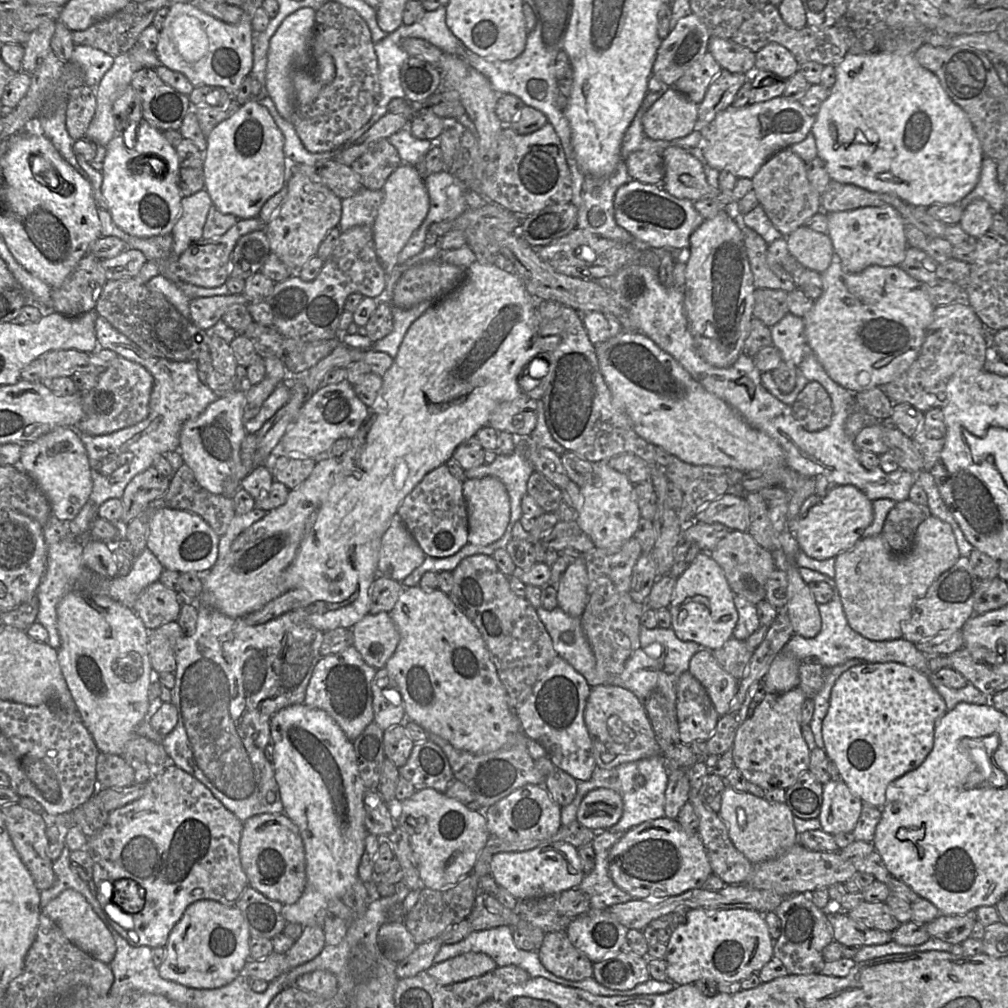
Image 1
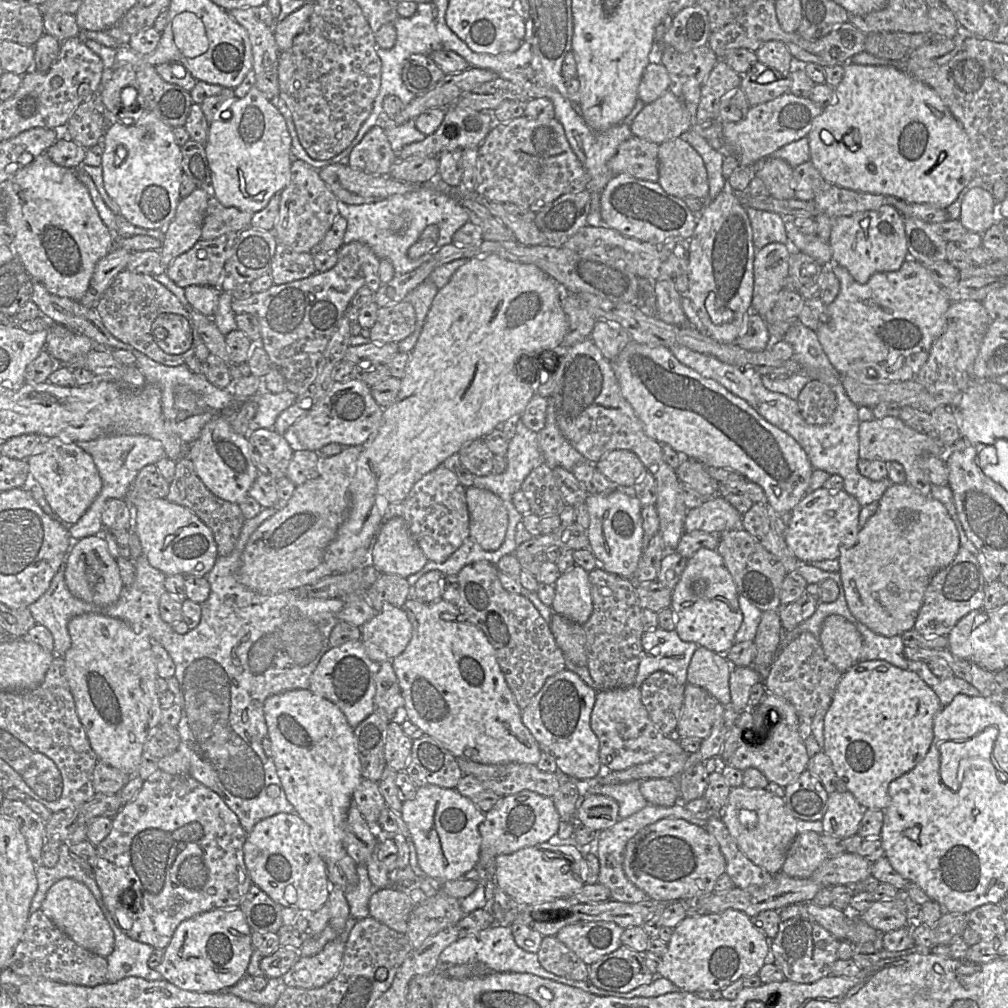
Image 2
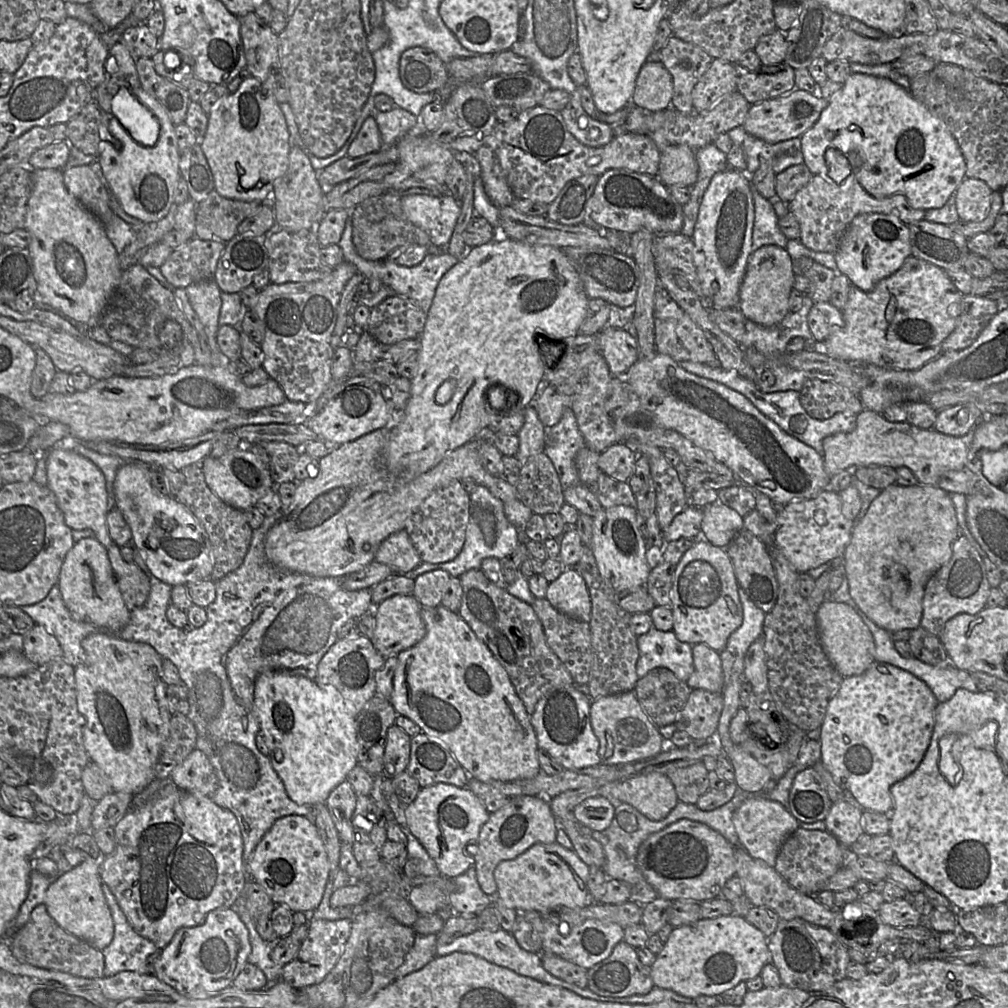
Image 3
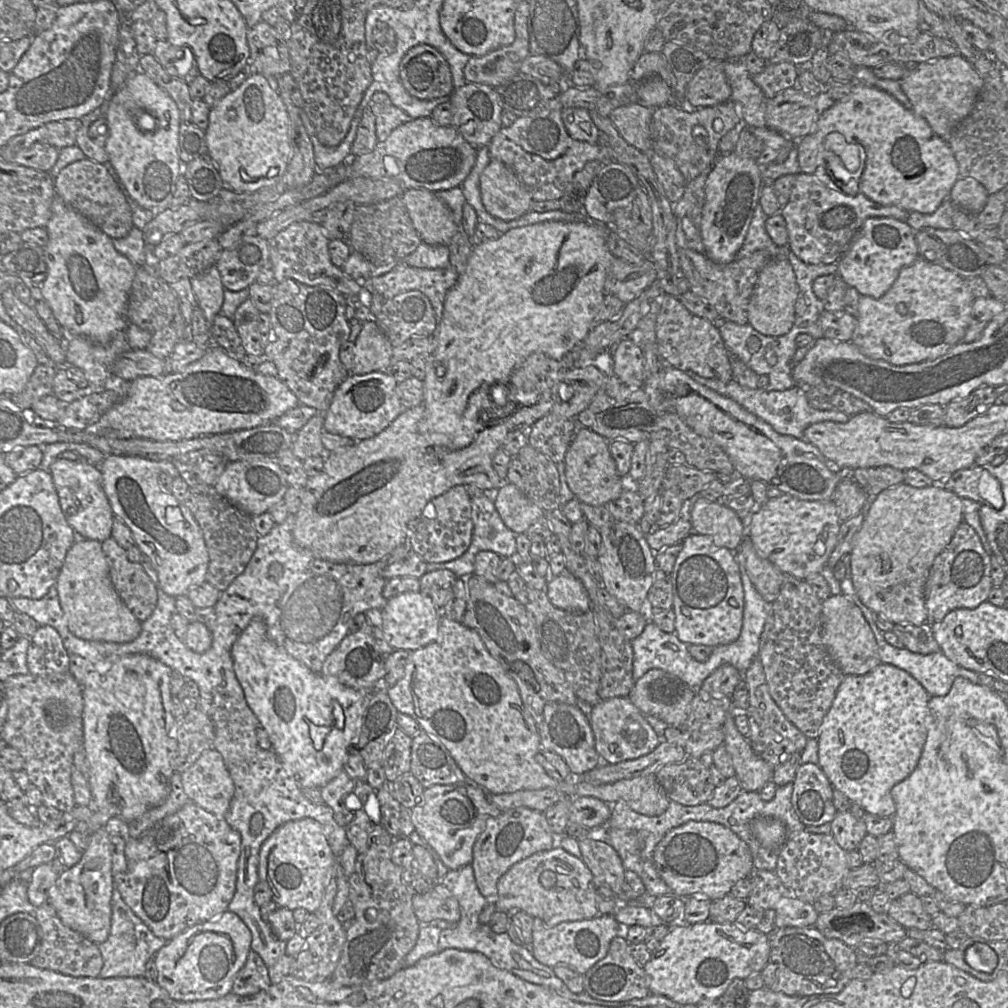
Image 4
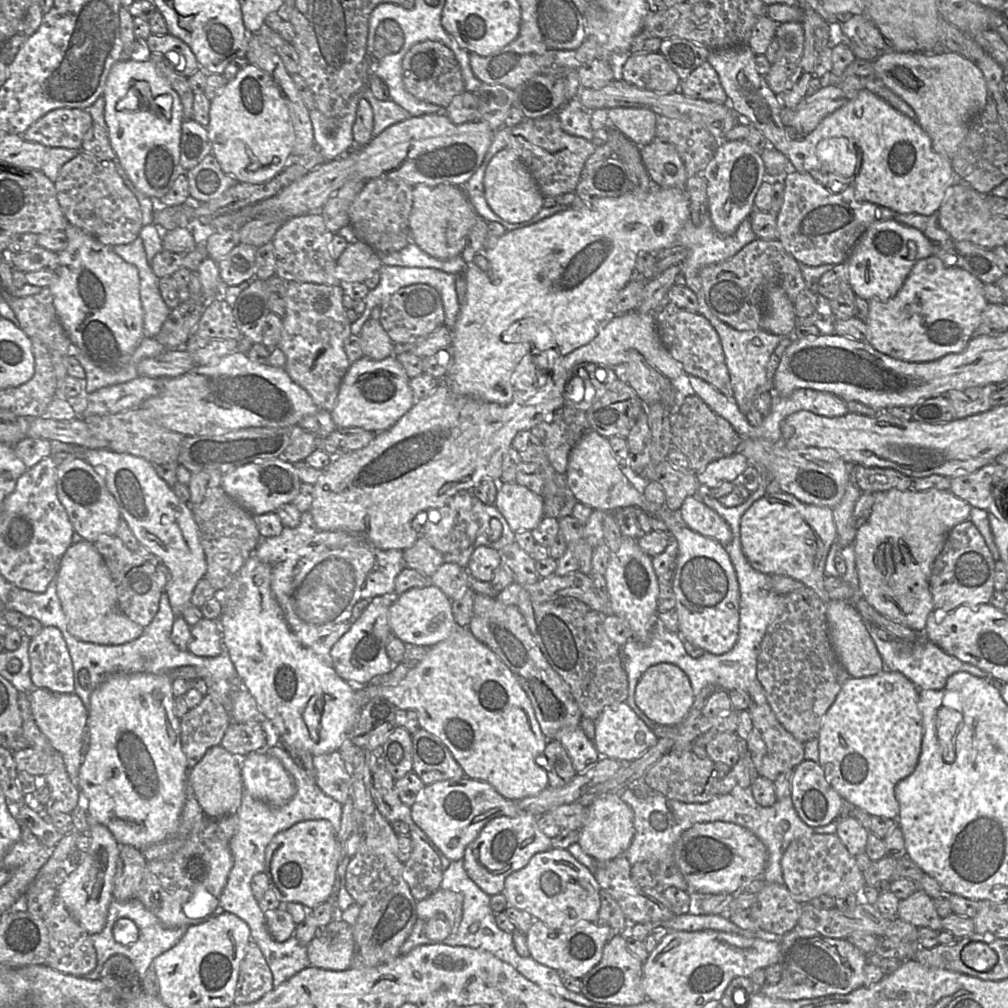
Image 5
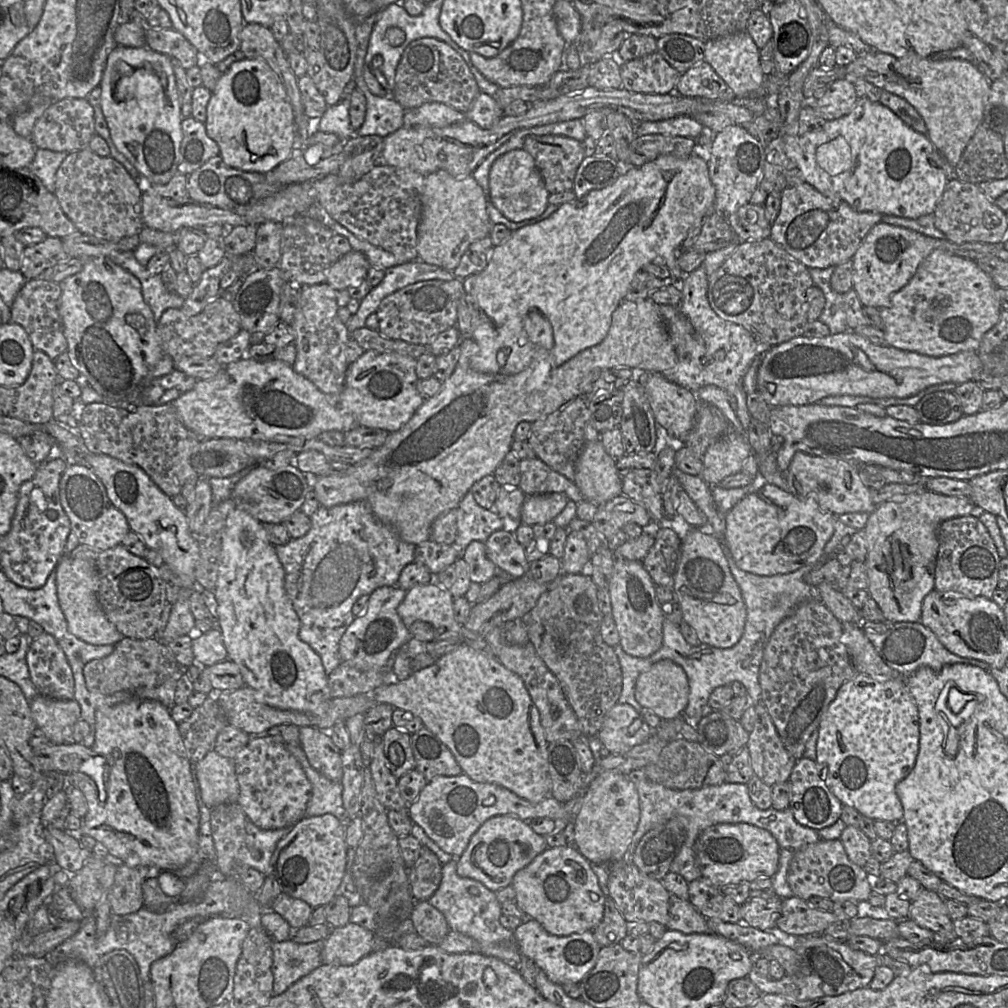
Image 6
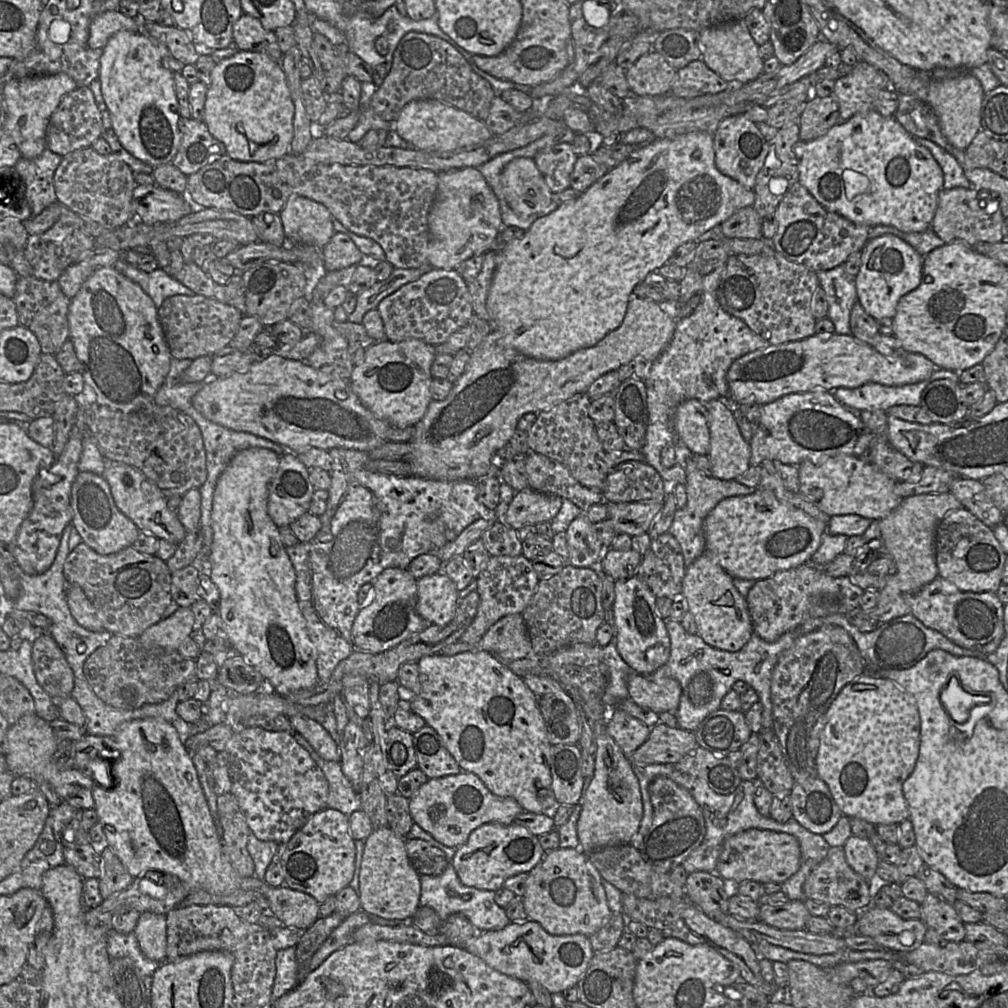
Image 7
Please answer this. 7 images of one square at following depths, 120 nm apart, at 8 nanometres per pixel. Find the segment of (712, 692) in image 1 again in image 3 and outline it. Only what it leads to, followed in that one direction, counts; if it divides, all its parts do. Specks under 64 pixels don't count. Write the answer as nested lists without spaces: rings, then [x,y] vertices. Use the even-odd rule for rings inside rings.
[[[704,643],[692,645],[694,671],[686,684],[694,689],[703,689],[721,693],[724,688],[724,677],[720,653]]]

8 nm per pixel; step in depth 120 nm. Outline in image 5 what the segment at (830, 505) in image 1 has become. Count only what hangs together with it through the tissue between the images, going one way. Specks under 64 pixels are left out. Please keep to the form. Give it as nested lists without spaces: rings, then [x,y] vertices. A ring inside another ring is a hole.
[[[784,492],[764,494],[747,509],[740,520],[742,551],[755,570],[798,580],[812,589],[824,603],[830,601],[824,588],[825,563],[836,539],[832,508],[804,504]]]

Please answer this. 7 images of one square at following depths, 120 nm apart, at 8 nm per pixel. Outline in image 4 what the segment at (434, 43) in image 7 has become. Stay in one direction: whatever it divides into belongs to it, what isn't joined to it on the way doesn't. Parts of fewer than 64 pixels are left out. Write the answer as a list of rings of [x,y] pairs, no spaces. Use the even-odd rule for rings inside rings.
[[[428,44],[407,51],[400,63],[400,78],[407,92],[422,100],[450,96],[455,89],[447,60]]]

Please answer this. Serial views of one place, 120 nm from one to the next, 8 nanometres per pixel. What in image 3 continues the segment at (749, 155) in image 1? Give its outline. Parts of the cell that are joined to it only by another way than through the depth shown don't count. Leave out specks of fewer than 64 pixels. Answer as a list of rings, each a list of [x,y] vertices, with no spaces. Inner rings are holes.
[[[795,88],[787,94],[752,104],[742,126],[750,135],[775,144],[800,137],[815,124],[828,103],[817,92],[809,93]]]

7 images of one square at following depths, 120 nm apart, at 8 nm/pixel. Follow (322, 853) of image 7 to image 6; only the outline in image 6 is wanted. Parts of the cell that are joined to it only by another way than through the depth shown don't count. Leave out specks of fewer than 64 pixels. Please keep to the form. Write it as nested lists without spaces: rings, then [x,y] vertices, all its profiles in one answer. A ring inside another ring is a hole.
[[[333,814],[302,818],[277,843],[270,872],[276,876],[282,892],[305,901],[313,909],[325,906],[338,893],[345,874],[348,848],[344,823]]]

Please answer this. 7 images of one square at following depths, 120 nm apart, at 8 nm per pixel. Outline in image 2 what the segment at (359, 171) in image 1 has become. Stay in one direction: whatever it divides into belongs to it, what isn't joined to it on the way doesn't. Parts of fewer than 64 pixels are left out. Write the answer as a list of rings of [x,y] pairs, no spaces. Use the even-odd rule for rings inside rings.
[[[374,125],[353,147],[347,165],[369,174],[389,176],[391,165],[397,161],[384,129]]]

